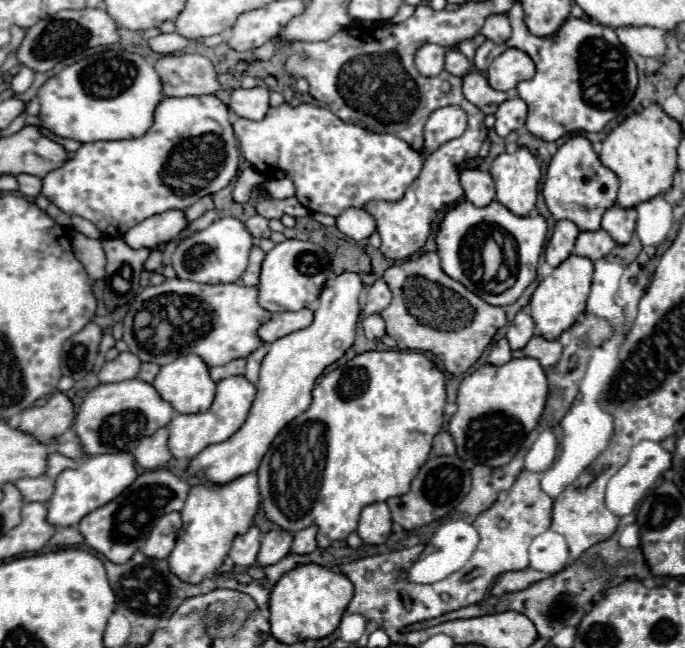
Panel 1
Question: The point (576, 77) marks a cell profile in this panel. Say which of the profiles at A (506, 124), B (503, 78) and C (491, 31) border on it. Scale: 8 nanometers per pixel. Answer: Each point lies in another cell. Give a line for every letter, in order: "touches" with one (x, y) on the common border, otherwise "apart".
A: touches (527, 112)
B: touches (528, 54)
C: touches (510, 29)

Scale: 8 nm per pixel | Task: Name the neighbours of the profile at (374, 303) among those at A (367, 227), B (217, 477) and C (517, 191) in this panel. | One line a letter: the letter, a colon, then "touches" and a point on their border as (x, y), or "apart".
A: apart
B: touches (361, 302)
C: apart

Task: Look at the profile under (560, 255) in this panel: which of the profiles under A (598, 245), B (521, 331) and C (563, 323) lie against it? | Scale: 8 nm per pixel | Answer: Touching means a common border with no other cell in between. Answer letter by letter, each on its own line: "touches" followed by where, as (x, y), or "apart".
A: touches (575, 242)
B: apart
C: touches (561, 262)

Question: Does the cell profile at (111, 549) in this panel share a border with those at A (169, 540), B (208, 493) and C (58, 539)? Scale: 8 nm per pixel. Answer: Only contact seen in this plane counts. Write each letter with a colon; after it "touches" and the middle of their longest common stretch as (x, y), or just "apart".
A: touches (155, 524)
B: touches (186, 499)
C: touches (81, 535)

